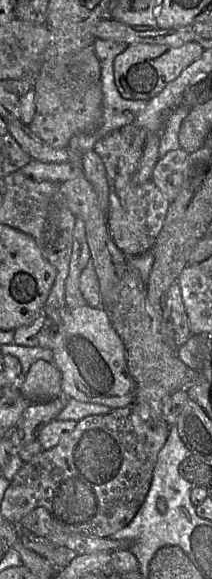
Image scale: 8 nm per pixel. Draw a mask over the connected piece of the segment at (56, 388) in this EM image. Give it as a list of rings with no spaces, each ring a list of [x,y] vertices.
[[[39,360],[32,364],[29,373],[20,385],[20,392],[30,403],[42,403],[62,397],[62,375],[49,362]]]

